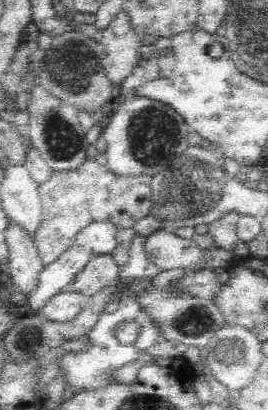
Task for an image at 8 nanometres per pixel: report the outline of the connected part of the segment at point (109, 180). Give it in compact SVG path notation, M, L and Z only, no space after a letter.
M93 158L87 160L77 169L77 172L59 171L43 184L39 184L41 197L42 223L35 237L35 245L39 251L41 262L48 265L56 261L63 251L74 243L76 234L96 219L108 217L120 228L132 228L136 221L151 213L152 176L145 173L138 175L116 175L107 164L101 165Z

